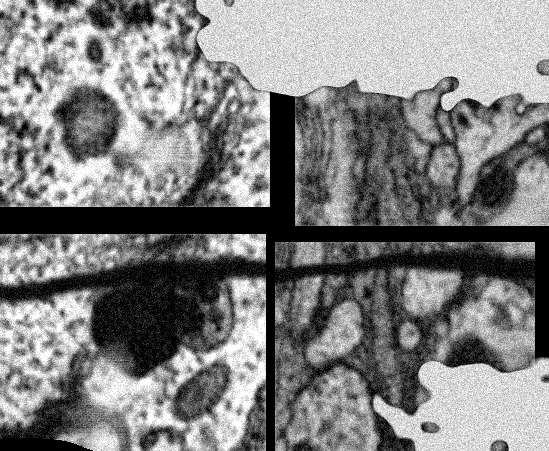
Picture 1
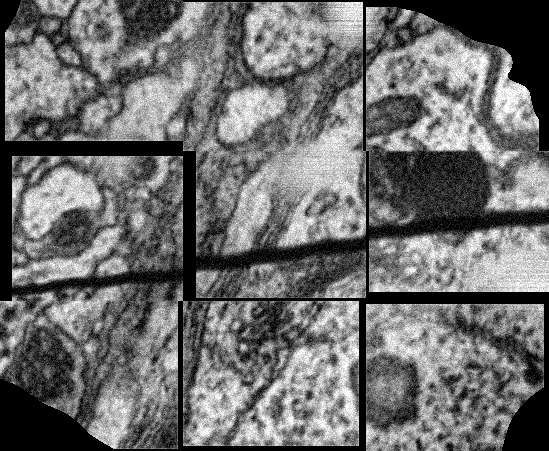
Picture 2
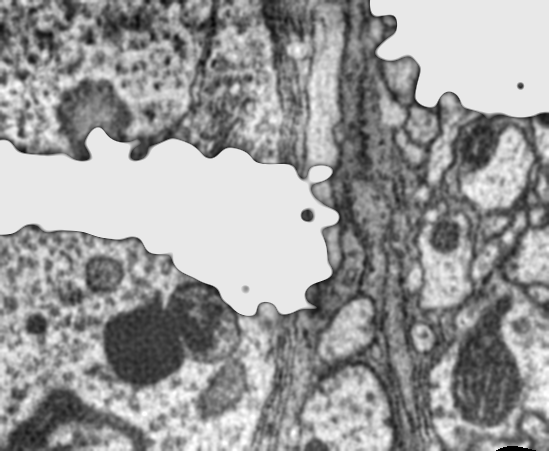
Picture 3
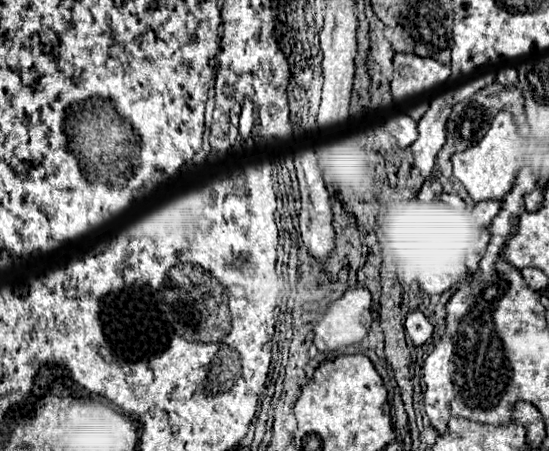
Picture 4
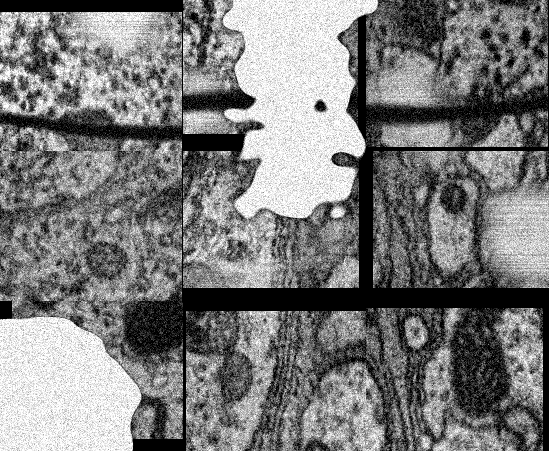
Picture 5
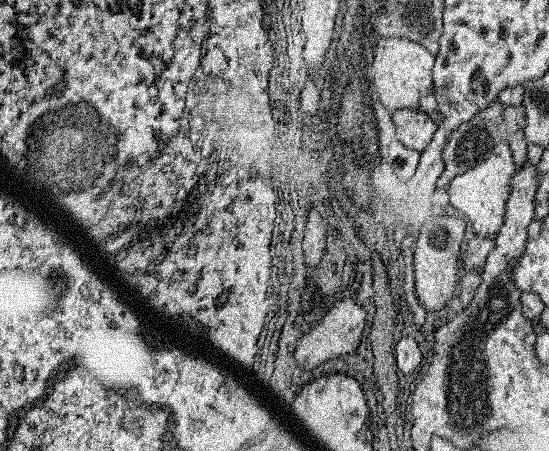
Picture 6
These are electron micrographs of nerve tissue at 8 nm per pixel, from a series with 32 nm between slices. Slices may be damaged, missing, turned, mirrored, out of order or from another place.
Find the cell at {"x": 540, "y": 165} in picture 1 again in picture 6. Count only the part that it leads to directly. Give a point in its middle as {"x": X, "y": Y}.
{"x": 481, "y": 195}

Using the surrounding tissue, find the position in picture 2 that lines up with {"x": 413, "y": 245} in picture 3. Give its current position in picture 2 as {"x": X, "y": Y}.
{"x": 172, "y": 174}

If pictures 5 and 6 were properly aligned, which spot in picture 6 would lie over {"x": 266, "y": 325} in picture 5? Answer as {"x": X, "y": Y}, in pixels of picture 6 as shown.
{"x": 243, "y": 351}

